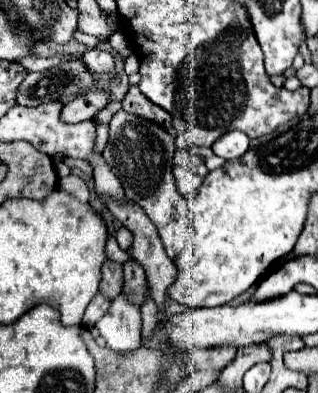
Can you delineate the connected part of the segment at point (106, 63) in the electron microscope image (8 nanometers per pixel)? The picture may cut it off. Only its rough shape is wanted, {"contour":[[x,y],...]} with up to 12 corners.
{"contour":[[88,49],[82,61],[92,73],[110,73],[114,55],[102,49]]}

